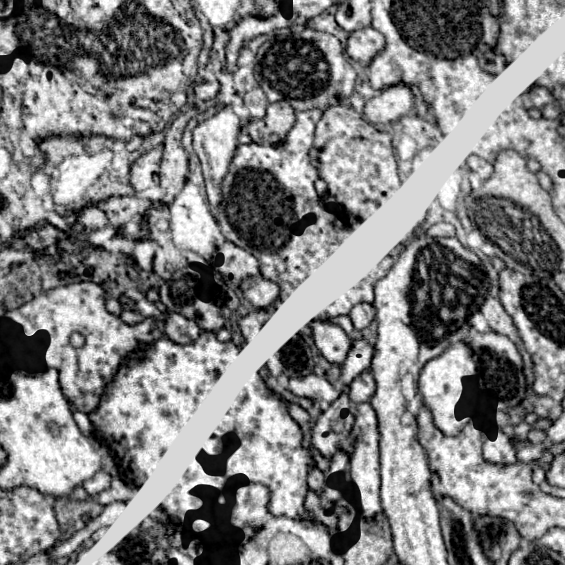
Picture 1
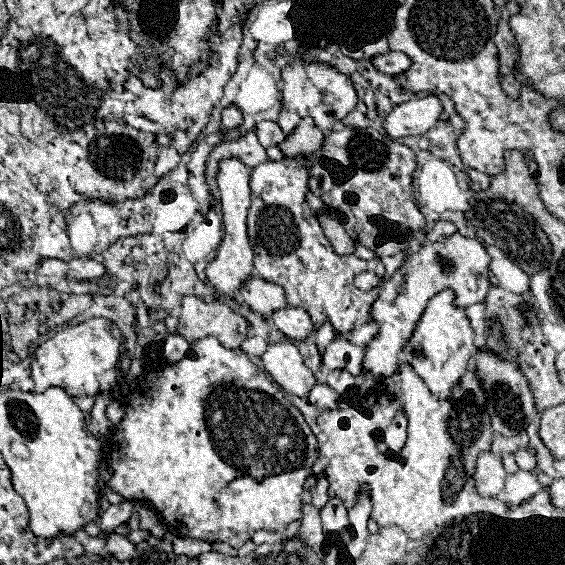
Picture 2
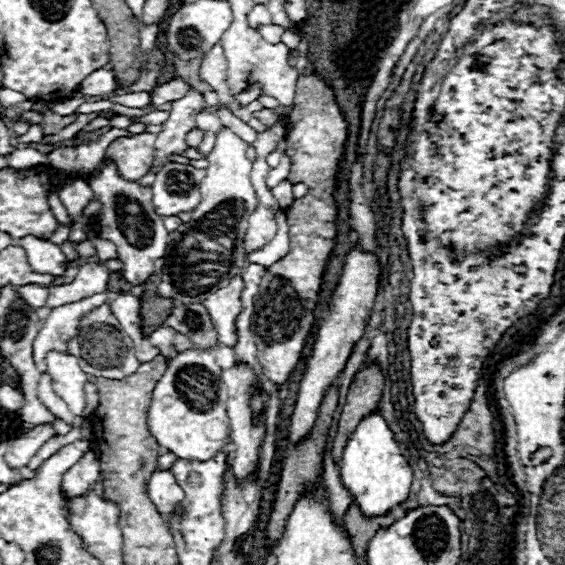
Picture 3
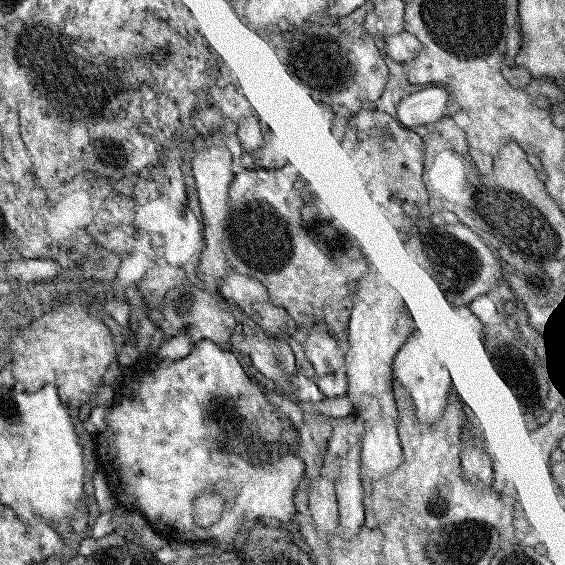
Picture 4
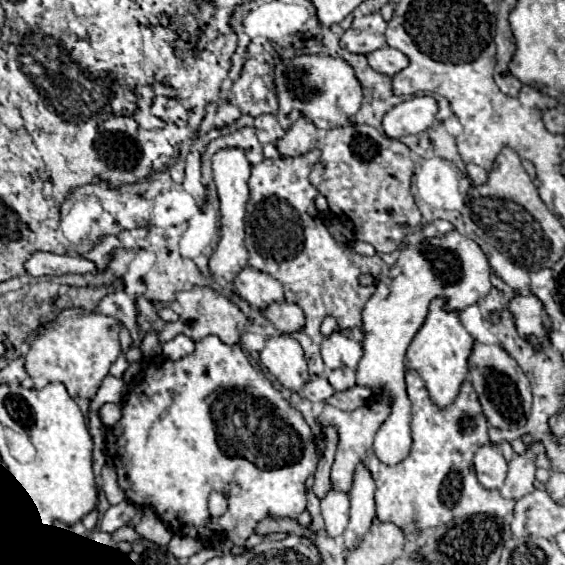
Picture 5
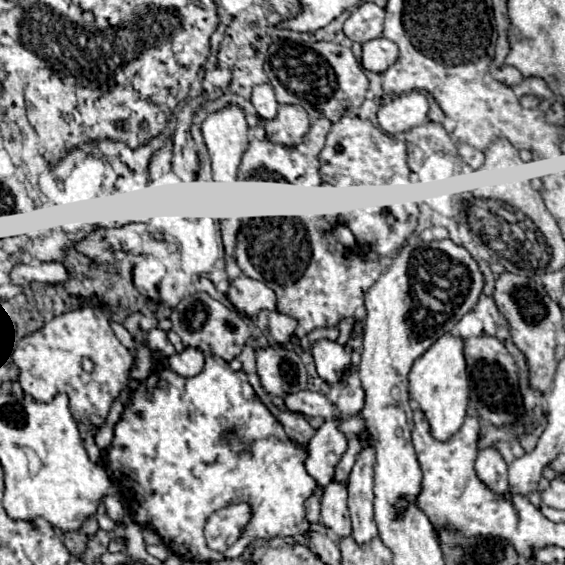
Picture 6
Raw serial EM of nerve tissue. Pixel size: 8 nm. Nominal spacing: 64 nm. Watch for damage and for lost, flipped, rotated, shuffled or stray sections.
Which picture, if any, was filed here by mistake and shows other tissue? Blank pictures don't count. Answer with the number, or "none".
3

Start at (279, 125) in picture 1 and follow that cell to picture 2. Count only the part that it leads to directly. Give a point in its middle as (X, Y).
(307, 141)

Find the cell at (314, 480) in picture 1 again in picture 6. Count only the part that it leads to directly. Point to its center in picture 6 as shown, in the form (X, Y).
(313, 506)

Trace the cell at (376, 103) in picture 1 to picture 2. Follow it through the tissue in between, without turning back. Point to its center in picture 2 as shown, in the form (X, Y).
(416, 118)

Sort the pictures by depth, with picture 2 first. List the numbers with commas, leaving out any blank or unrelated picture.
2, 5, 4, 6, 1

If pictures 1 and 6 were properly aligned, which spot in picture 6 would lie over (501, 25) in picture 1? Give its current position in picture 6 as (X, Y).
(511, 31)

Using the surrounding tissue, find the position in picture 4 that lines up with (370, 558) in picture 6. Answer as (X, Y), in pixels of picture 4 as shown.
(356, 543)

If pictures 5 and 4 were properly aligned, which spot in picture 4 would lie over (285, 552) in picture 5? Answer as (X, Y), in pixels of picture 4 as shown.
(274, 559)

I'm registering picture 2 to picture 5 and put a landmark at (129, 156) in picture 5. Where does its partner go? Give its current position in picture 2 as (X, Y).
(129, 156)

